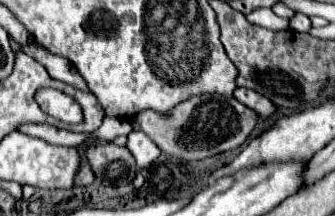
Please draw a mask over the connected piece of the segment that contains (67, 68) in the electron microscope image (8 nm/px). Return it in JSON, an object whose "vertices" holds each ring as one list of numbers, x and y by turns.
{"vertices":[[30,43,22,51,26,55,30,55,30,57,34,57,40,65,44,65,44,69,48,71,48,75,52,79,58,79,62,83,68,83,68,85,72,85,74,89,80,89,80,91,90,91,88,85,84,85,84,79,80,77,80,73,64,57,52,55,44,47,40,47,38,43]]}

